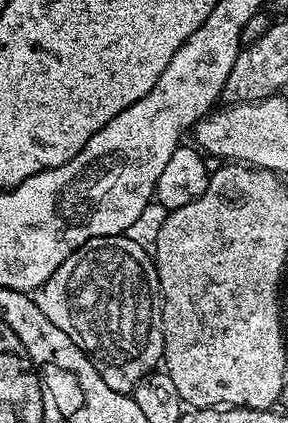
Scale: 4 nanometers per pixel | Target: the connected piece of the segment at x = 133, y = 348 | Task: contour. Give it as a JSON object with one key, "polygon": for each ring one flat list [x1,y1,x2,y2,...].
{"polygon":[[125,234,120,236,105,236,104,238,92,238,88,242,84,242,84,246,80,246,74,251,67,260,60,265,52,274,52,278,48,278,48,282,44,282,32,296,36,302,36,306,40,306,40,310,44,314,44,318,48,318,48,322,52,322,52,326,60,326,60,330,64,330,64,334,68,334,68,338,72,338,72,342,76,342,76,346,80,346,85,355,96,366,96,370,100,374,100,378,104,378,104,382,108,382,108,386,112,386,112,390,117,392,133,393,134,387,142,381,150,372,155,371,163,363,162,351,164,350,164,334,162,333,162,292,158,289,158,270,154,267,154,261,151,253,142,249,135,242,130,241]]}

